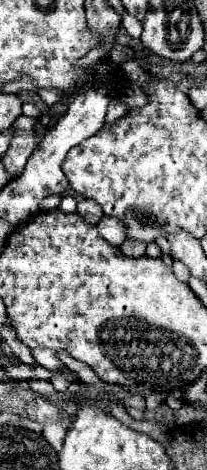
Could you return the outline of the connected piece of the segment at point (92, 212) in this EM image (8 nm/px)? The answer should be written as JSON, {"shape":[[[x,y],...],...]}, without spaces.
{"shape":[[[81,199],[81,201],[77,203],[77,213],[79,213],[87,223],[93,223],[93,225],[97,225],[97,223],[101,221],[101,217],[103,217],[101,207],[99,207],[95,201],[91,201],[91,199]]]}

